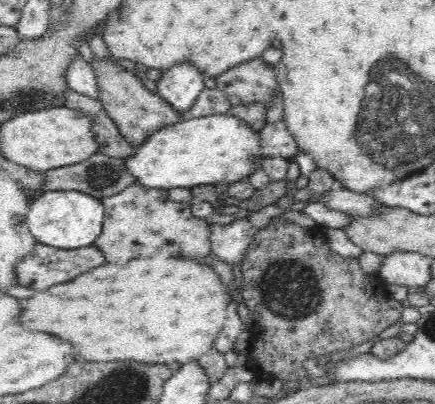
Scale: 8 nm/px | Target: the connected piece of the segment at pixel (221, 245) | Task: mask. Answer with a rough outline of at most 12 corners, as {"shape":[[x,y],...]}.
{"shape":[[249,219],[210,224],[211,254],[242,263],[259,230]]}

